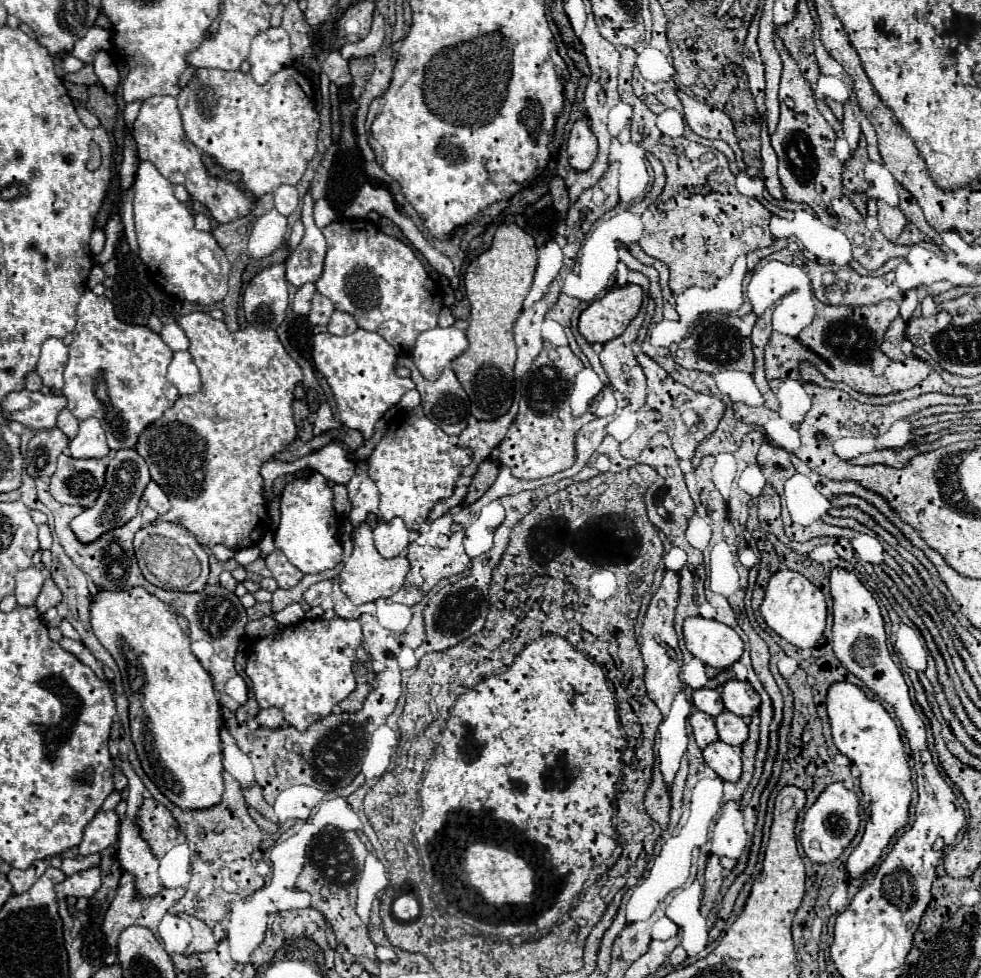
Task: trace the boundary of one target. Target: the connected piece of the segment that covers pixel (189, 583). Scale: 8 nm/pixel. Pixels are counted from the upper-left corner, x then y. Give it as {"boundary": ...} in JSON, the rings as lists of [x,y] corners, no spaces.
{"boundary":[[[158,522],[140,528],[134,536],[134,552],[140,570],[150,584],[164,590],[182,590],[182,592],[204,590],[210,572],[208,554],[182,524]]]}

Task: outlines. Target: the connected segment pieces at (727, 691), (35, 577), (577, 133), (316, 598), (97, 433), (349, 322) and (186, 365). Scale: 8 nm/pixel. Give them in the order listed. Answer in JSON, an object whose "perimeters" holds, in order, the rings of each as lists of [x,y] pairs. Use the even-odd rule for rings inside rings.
{"perimeters":[[[[728,680],[722,686],[722,700],[726,710],[736,716],[752,716],[760,706],[760,696],[754,692],[750,682]]],[[[26,568],[16,574],[16,600],[18,606],[32,606],[44,584],[44,572],[40,568]]],[[[576,120],[570,140],[568,140],[568,158],[570,166],[574,170],[588,170],[596,158],[598,152],[598,140],[594,138],[594,132],[590,130],[586,120]]],[[[322,580],[318,584],[312,584],[306,592],[304,592],[304,600],[310,604],[310,606],[320,606],[322,600],[326,596],[330,596],[332,592],[332,580]]],[[[96,418],[80,422],[80,432],[70,440],[68,448],[74,458],[104,458],[110,452],[104,430]]],[[[336,310],[336,312],[332,314],[330,324],[328,324],[328,332],[334,334],[334,336],[348,336],[348,334],[352,334],[356,328],[358,328],[358,326],[356,326],[354,318],[352,318],[350,314],[346,314],[346,312],[340,312],[340,310]]],[[[174,352],[172,364],[168,366],[168,380],[180,394],[196,394],[200,390],[200,374],[188,352]]]]}

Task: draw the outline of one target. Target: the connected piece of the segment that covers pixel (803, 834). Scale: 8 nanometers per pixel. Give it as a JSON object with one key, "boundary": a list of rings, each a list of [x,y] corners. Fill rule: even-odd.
{"boundary":[[[834,782],[824,788],[824,792],[818,796],[818,800],[806,810],[800,830],[800,842],[804,848],[804,854],[812,862],[828,864],[834,862],[844,848],[852,842],[852,838],[858,832],[860,826],[860,814],[858,814],[858,798],[852,790],[844,786],[844,782]]]}

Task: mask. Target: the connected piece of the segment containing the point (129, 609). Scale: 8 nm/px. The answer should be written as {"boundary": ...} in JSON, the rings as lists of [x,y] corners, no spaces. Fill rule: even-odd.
{"boundary":[[[134,586],[132,590],[122,590],[122,592],[114,592],[114,590],[98,590],[96,594],[90,596],[90,624],[92,624],[92,630],[96,634],[96,638],[100,640],[100,644],[114,656],[118,668],[120,668],[120,674],[122,674],[122,682],[124,682],[124,692],[128,696],[128,702],[130,702],[130,730],[132,730],[132,742],[136,746],[136,752],[138,752],[138,758],[142,762],[142,768],[144,772],[150,776],[150,780],[176,804],[180,806],[182,810],[188,810],[188,808],[210,808],[214,804],[220,802],[222,798],[222,790],[224,790],[224,782],[222,782],[222,744],[220,744],[220,738],[218,738],[218,732],[220,732],[220,706],[218,706],[218,698],[214,694],[214,686],[212,686],[212,678],[210,674],[202,668],[202,664],[198,662],[198,658],[192,654],[190,650],[190,636],[188,632],[180,626],[180,618],[178,614],[174,612],[172,606],[166,606],[162,600],[154,598],[154,594],[146,592],[142,586]]]}

